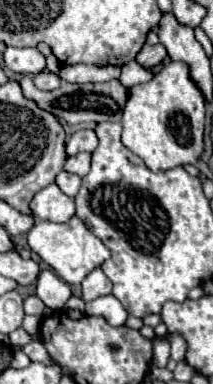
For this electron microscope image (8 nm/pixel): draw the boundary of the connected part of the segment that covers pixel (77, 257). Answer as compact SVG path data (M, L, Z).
M73 216L67 224L55 224L55 222L47 222L47 220L37 220L35 226L29 230L29 248L39 254L39 258L43 262L47 262L55 274L65 280L67 284L81 284L83 278L99 268L109 256L109 248L85 226L83 220L79 220L77 216Z

